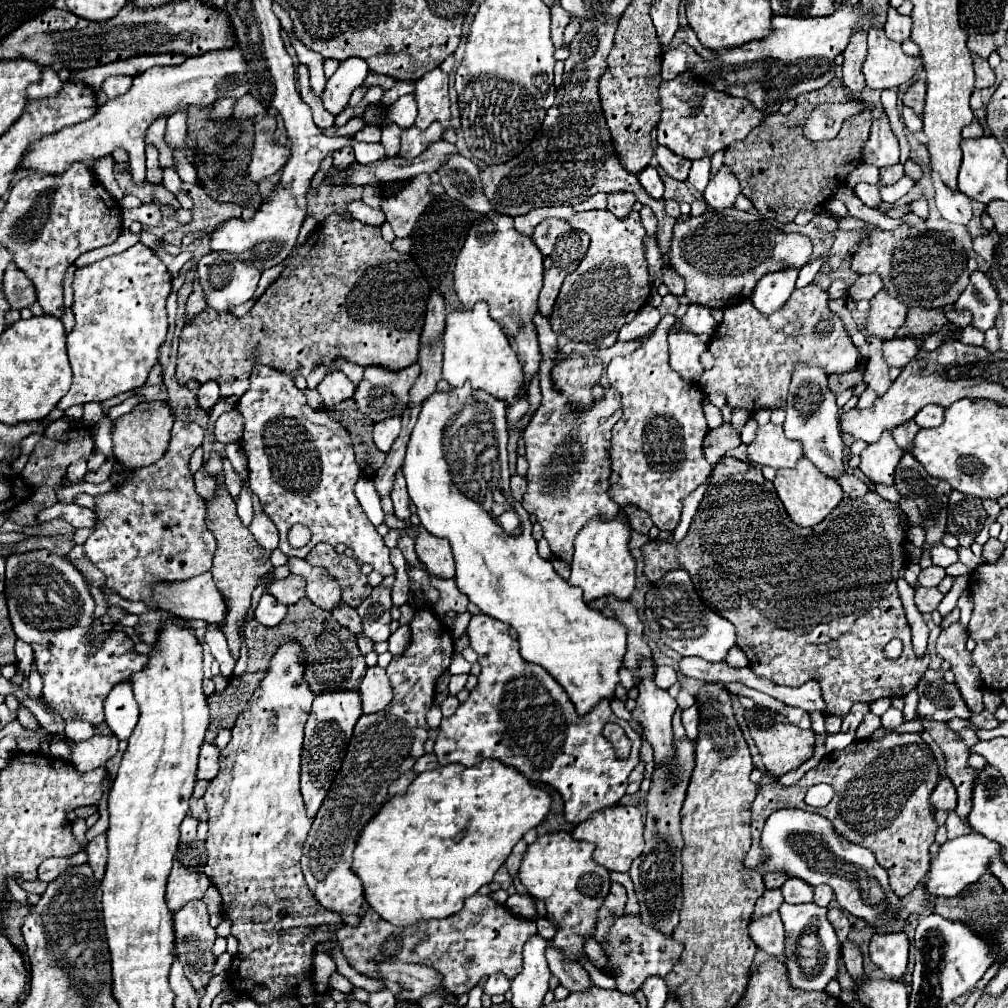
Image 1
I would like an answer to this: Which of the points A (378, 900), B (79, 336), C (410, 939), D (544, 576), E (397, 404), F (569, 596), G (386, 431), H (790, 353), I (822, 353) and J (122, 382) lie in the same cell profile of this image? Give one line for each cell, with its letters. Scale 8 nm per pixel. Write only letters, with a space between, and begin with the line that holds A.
A
B J
C
D F
E
G
H I

